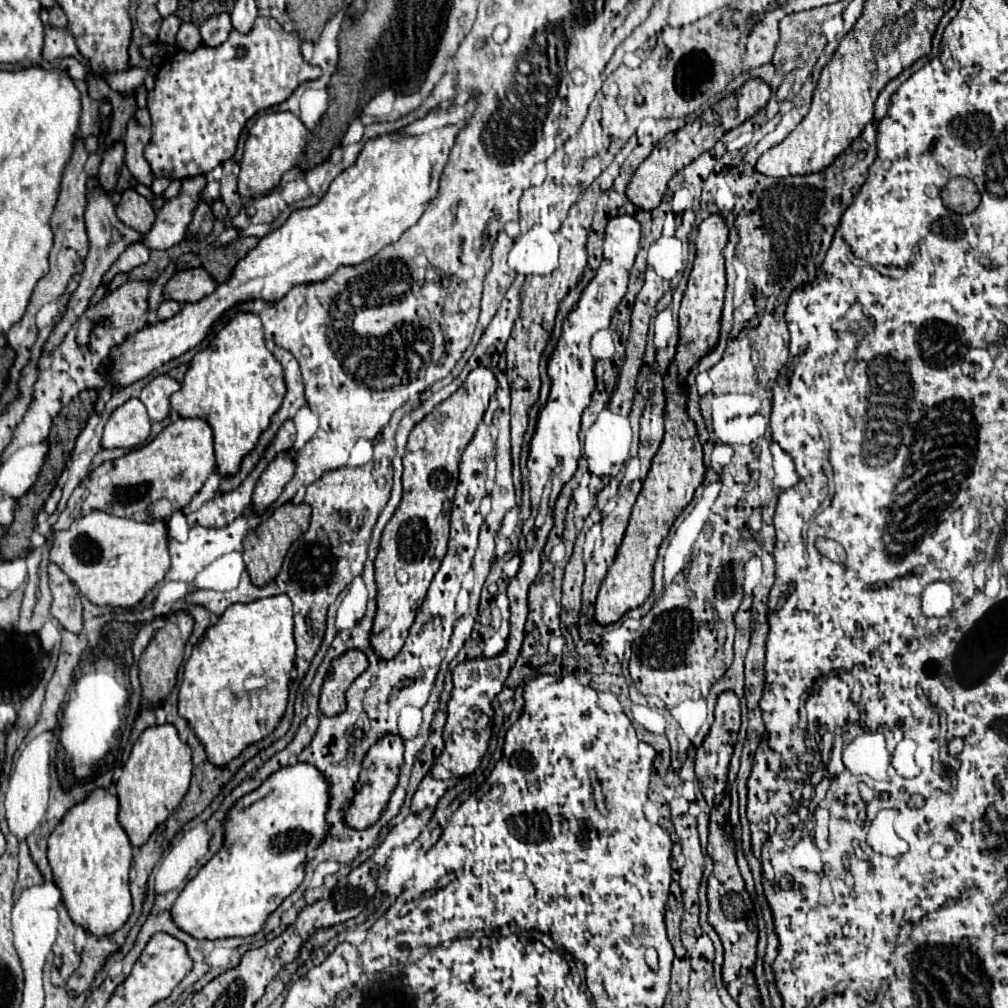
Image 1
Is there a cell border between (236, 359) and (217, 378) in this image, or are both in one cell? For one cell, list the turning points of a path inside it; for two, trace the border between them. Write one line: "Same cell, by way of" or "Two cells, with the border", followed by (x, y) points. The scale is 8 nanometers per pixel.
Same cell, by way of (227, 370)

